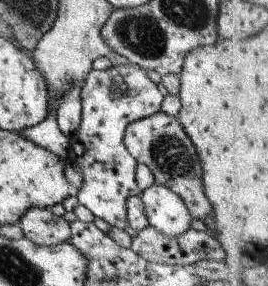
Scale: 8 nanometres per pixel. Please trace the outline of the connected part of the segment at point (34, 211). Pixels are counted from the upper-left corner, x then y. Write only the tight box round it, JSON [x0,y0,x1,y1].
[18,207,70,245]

